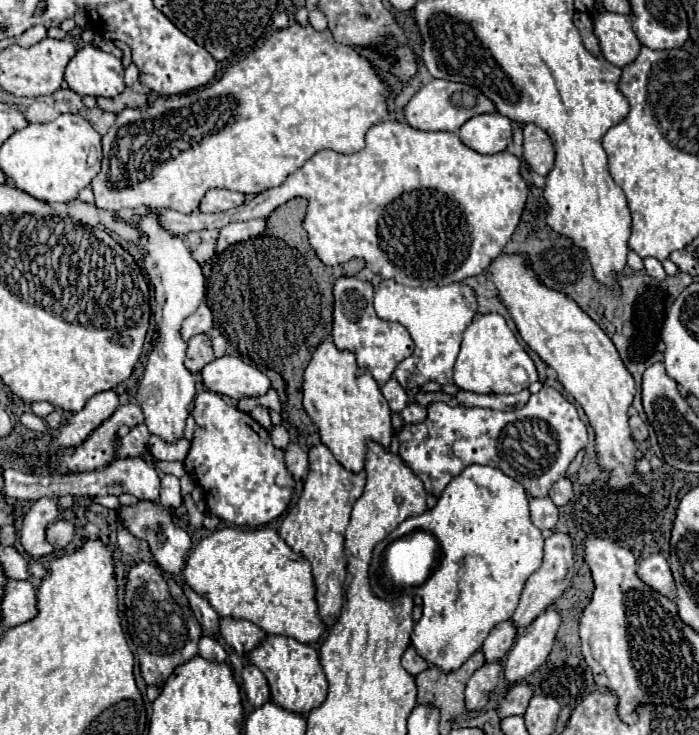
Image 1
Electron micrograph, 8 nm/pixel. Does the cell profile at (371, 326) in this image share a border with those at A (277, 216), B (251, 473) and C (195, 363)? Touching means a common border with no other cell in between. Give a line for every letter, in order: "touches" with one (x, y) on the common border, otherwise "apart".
A: touches (332, 308)
B: apart
C: apart

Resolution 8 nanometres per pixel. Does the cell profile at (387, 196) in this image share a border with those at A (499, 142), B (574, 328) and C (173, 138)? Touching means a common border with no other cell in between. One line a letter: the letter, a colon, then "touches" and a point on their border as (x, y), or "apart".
A: touches (478, 151)
B: touches (494, 259)
C: touches (323, 149)

